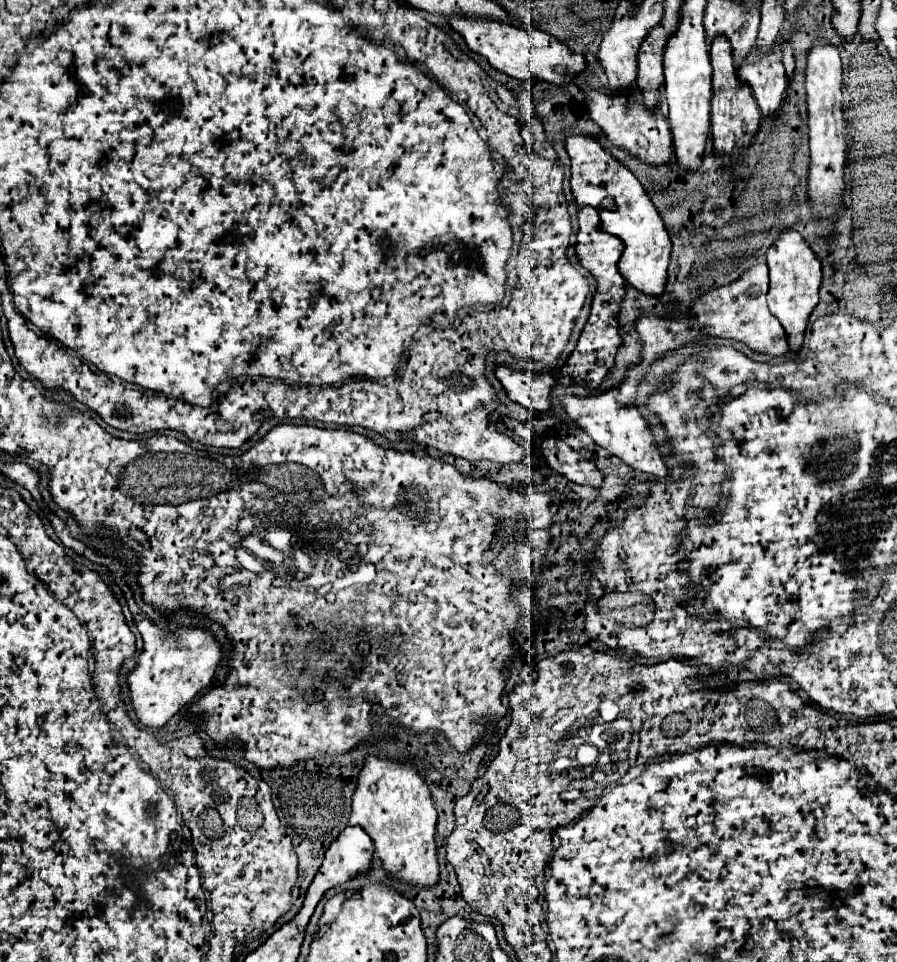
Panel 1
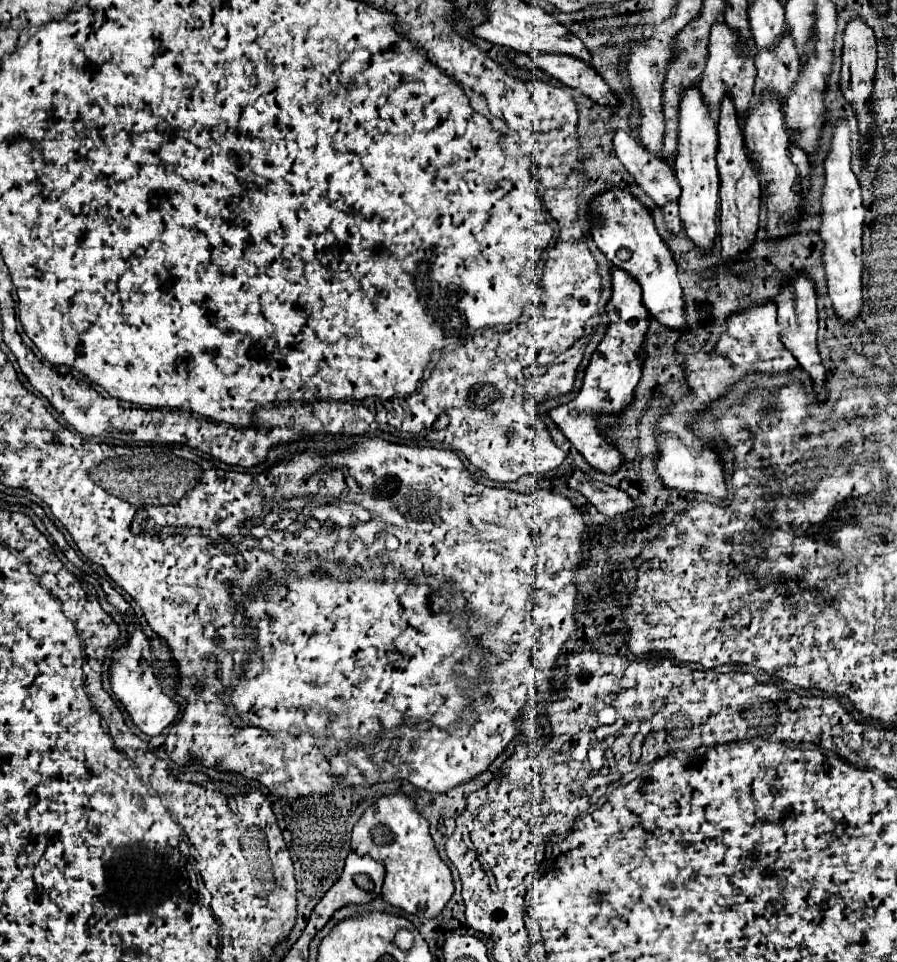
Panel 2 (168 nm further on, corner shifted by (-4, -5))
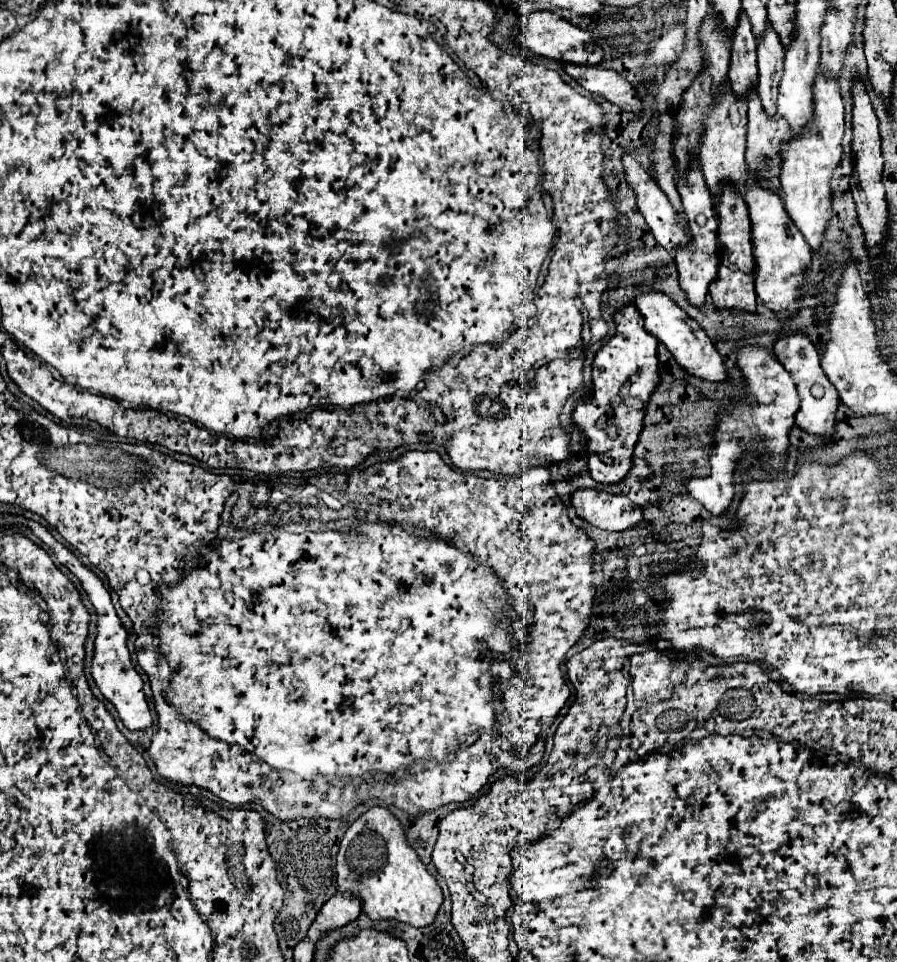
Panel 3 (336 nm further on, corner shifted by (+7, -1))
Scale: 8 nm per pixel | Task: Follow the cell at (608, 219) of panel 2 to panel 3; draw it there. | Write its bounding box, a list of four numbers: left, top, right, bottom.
[634,291,728,381]

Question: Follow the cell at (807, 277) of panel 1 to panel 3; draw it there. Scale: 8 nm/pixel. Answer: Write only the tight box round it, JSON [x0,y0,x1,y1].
[774,333,838,437]

